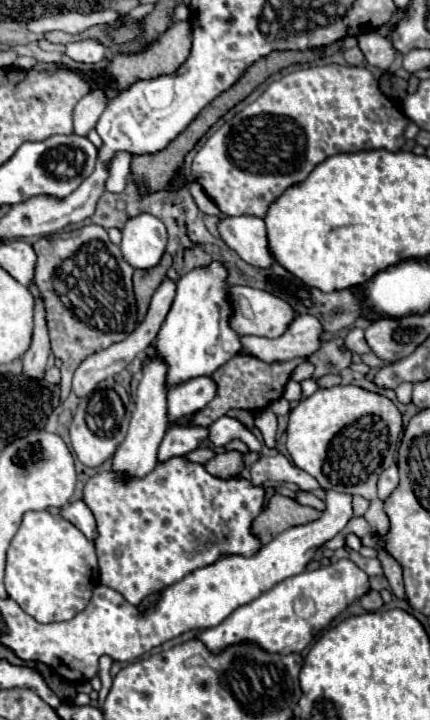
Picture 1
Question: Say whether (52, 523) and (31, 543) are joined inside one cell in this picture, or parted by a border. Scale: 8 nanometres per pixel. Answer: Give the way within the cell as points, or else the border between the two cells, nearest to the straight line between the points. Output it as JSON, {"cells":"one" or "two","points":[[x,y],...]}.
{"cells":"one","points":[[37,529]]}

